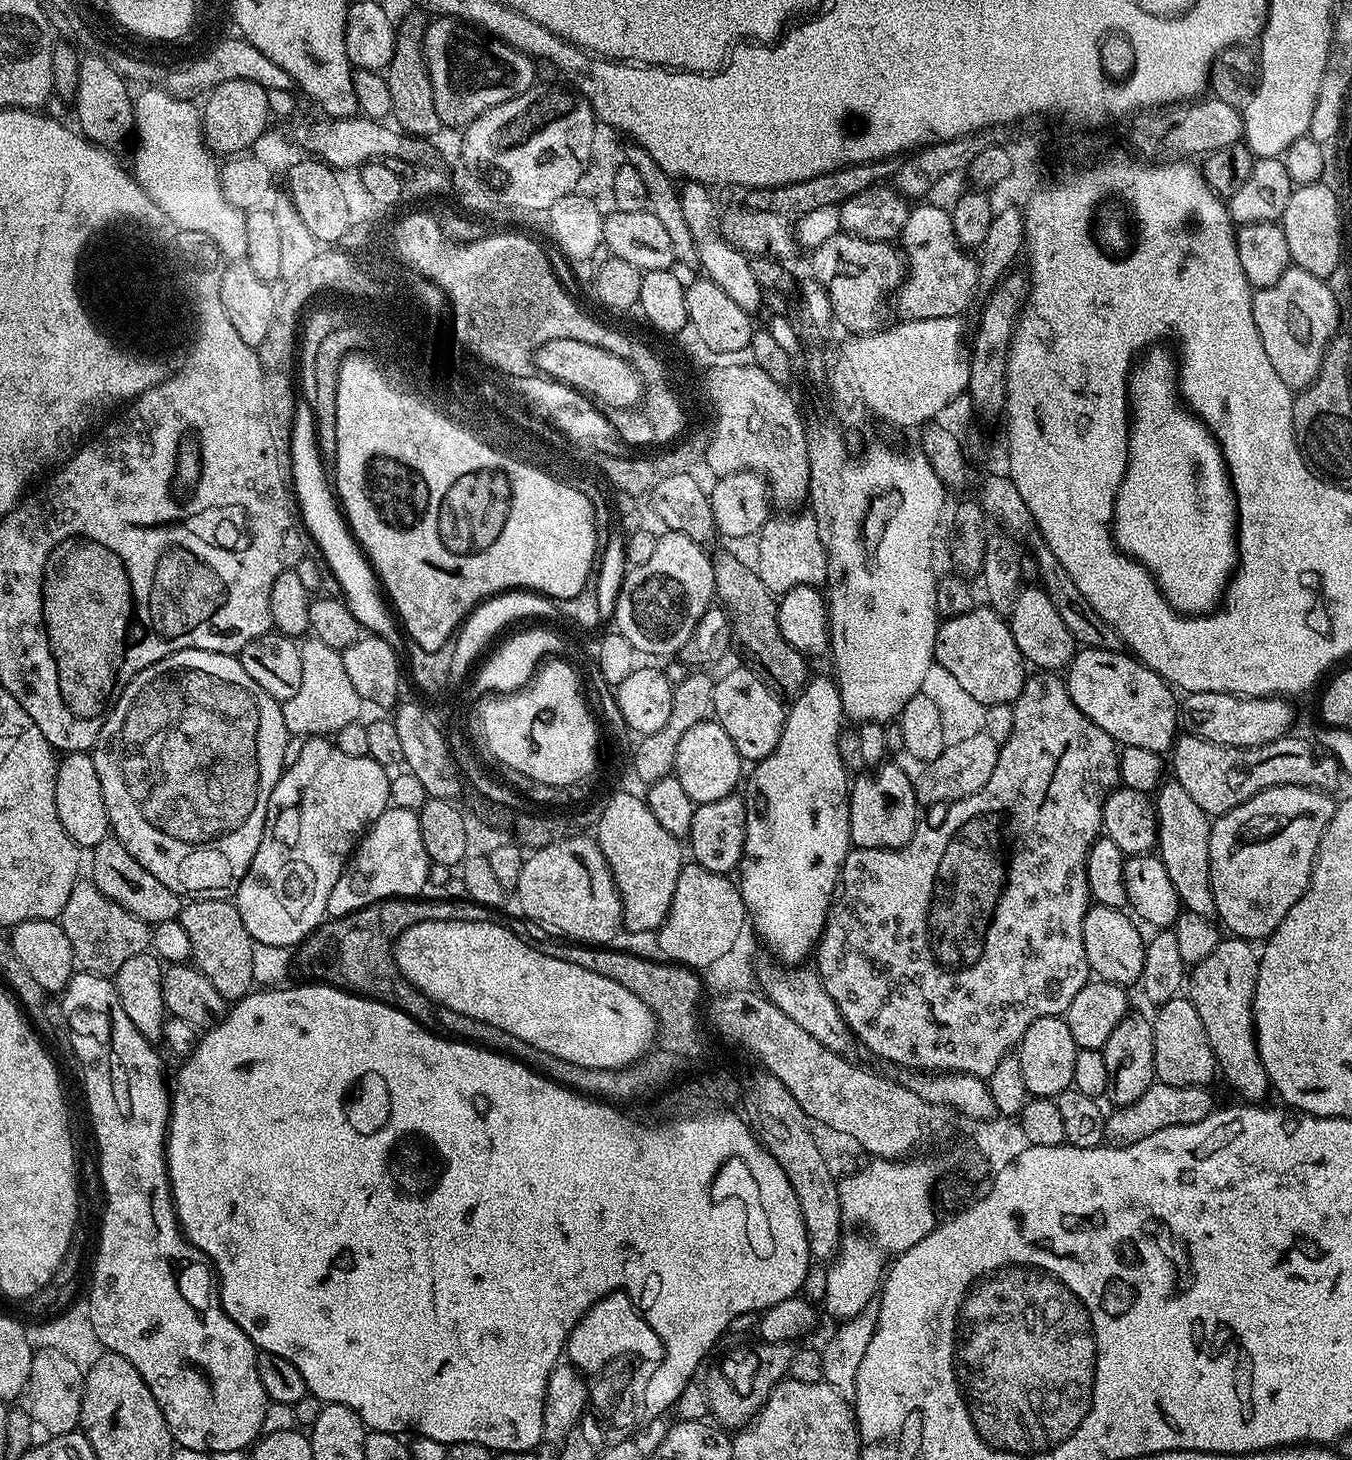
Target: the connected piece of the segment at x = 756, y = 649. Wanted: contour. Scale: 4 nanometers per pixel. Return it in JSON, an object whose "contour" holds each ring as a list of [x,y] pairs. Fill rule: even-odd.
{"contour":[[[720,552],[711,559],[716,587],[715,599],[731,620],[733,641],[744,647],[745,654],[753,660],[751,663],[755,671],[773,692],[784,698],[795,697],[808,683],[810,671],[808,672],[805,654],[786,642],[779,630],[777,597],[762,584],[755,570],[749,565],[747,568],[738,557],[731,556],[728,552]]]}

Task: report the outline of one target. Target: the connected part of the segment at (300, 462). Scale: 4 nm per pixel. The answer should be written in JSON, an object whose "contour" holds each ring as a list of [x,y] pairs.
{"contour":[[[301,430],[294,431],[290,484],[294,489],[294,500],[298,505],[303,527],[310,540],[310,535],[312,535],[313,542],[320,547],[319,555],[331,579],[333,576],[340,583],[340,588],[344,591],[342,600],[352,611],[361,629],[367,630],[373,636],[381,636],[386,642],[395,645],[398,640],[396,637],[397,621],[386,603],[386,596],[376,572],[368,563],[368,557],[365,556],[363,548],[356,543],[356,538],[346,523],[346,517],[334,495],[334,488],[329,477],[328,480],[324,477],[324,465],[326,464],[321,457],[317,437],[312,437],[310,433],[301,432]]]}

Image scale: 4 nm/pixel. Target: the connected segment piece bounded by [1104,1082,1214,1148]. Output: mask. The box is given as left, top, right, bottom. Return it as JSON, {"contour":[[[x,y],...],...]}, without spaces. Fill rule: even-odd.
{"contour":[[[1154,1082],[1138,1098],[1138,1102],[1130,1102],[1130,1106],[1113,1107],[1107,1113],[1104,1122],[1104,1138],[1109,1145],[1125,1148],[1134,1142],[1142,1142],[1149,1134],[1154,1134],[1158,1126],[1158,1118],[1186,1118],[1190,1123],[1202,1122],[1214,1110],[1212,1096],[1207,1087],[1198,1084],[1173,1084],[1171,1082]]]}

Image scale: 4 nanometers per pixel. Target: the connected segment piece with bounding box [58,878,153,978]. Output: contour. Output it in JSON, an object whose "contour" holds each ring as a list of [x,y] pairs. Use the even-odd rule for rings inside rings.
{"contour":[[[88,878],[77,879],[76,885],[70,890],[70,898],[66,898],[66,906],[58,918],[58,923],[62,926],[66,938],[70,938],[73,961],[83,971],[95,976],[115,977],[117,970],[128,959],[134,958],[134,954],[149,951],[152,943],[153,929],[150,925],[142,918],[130,914],[130,910],[118,906],[118,902],[110,902],[110,898],[106,898],[106,894],[102,894],[102,890],[98,890],[98,886],[94,886]]]}

